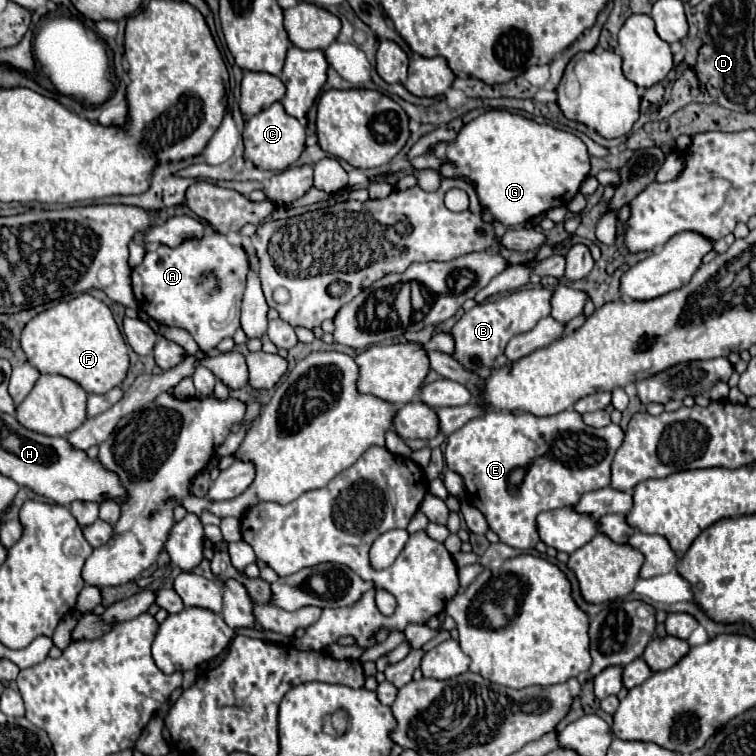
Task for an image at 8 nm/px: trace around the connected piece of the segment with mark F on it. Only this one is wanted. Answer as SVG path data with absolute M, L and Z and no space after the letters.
M82 293L76 299L58 301L40 315L36 315L22 331L22 349L28 357L28 363L36 367L40 373L64 375L80 383L80 387L86 393L96 395L104 395L110 389L118 387L124 381L130 365L129 346L112 317L112 311L102 301L94 299L88 293Z

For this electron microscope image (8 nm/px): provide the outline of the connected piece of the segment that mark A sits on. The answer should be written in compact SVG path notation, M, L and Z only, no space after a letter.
M204 233L202 239L188 239L178 247L160 245L154 251L148 251L144 261L132 269L132 289L134 297L144 313L150 319L168 325L186 329L202 351L214 349L224 337L232 337L240 327L240 301L246 287L248 257L244 249L234 247L222 233Z

